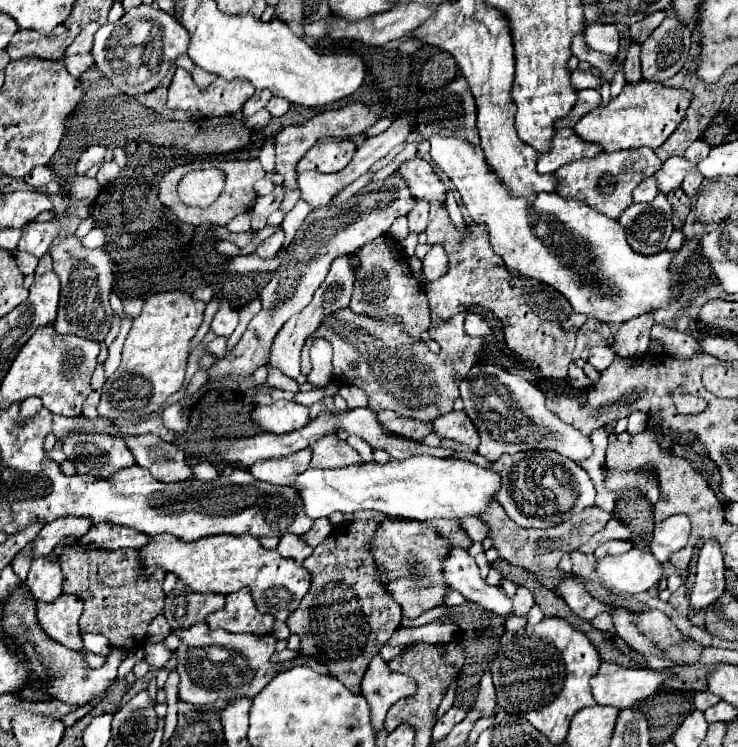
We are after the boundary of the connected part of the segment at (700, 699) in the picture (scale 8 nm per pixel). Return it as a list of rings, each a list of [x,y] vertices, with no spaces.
[[[703,691],[703,693],[695,693],[693,703],[695,703],[695,709],[707,711],[707,709],[709,709],[711,705],[715,705],[719,699],[721,699],[721,697],[715,695],[715,693],[711,693],[711,691]]]

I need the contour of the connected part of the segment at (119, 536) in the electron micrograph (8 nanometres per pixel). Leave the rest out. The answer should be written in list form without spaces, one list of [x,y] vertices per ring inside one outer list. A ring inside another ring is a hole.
[[[111,523],[93,525],[81,539],[83,545],[93,545],[99,549],[143,547],[149,541],[145,533],[135,533],[135,529],[127,529],[125,525],[111,525]]]

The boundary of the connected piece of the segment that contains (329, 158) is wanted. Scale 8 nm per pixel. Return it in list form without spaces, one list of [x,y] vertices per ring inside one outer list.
[[[323,139],[317,141],[297,163],[297,173],[319,171],[319,173],[337,173],[353,157],[355,143],[351,139]]]

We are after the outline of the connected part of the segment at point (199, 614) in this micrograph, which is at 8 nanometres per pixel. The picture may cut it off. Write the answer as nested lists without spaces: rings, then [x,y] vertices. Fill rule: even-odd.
[[[177,581],[177,587],[165,595],[163,615],[167,617],[173,629],[191,627],[193,623],[205,621],[205,617],[225,605],[225,595],[221,593],[191,593],[183,581]]]

